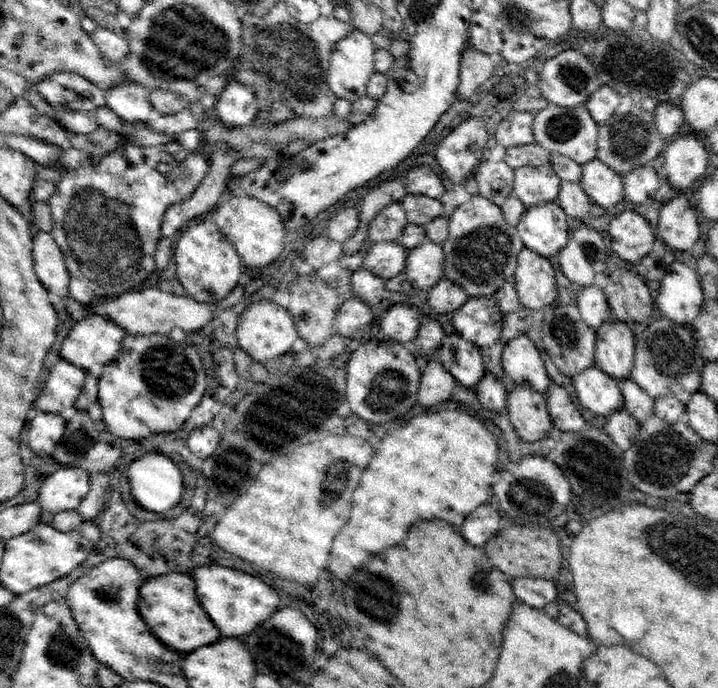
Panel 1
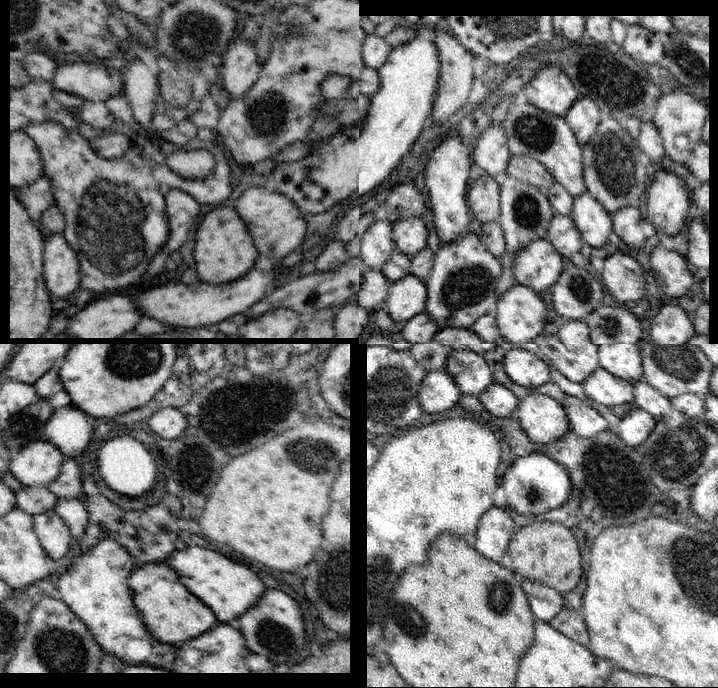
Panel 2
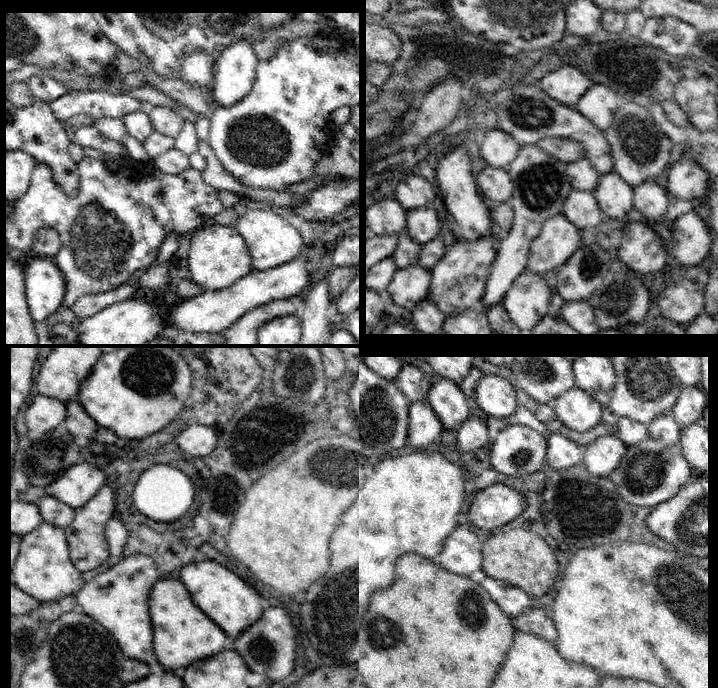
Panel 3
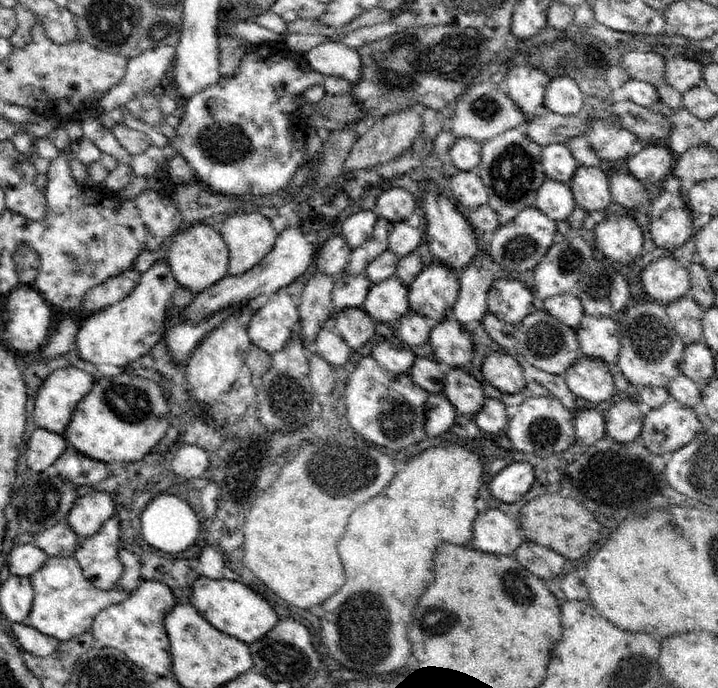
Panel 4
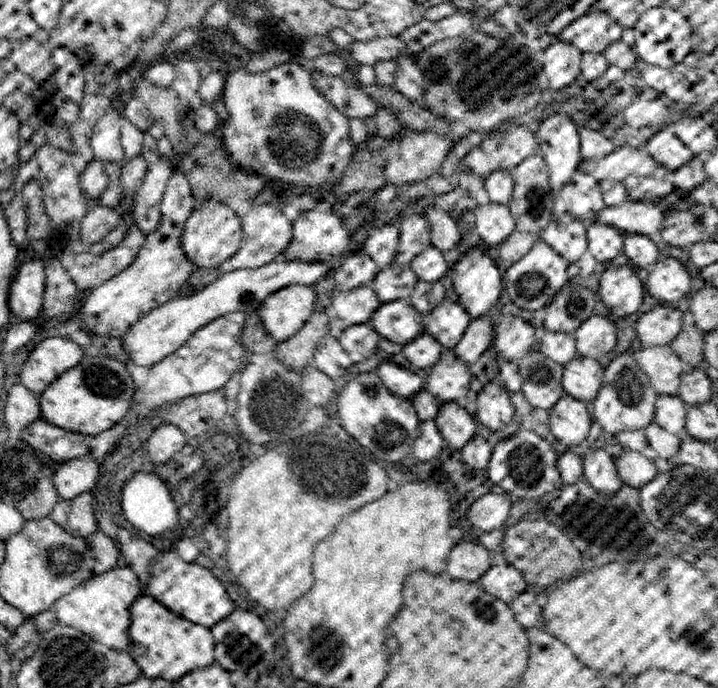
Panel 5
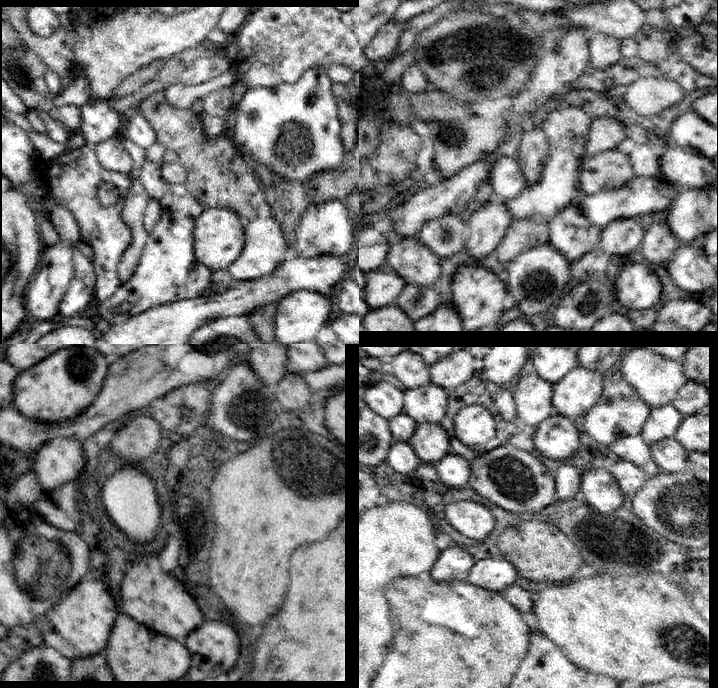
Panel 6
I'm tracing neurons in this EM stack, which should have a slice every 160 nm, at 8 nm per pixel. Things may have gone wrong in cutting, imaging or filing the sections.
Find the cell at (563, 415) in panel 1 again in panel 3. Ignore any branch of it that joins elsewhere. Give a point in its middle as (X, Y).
(562, 453)

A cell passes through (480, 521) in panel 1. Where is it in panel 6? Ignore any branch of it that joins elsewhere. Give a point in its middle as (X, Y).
(453, 565)

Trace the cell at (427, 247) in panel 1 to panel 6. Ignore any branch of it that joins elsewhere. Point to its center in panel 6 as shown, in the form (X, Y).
(388, 326)

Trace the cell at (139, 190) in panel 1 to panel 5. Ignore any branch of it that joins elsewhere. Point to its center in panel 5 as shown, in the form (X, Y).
(59, 176)

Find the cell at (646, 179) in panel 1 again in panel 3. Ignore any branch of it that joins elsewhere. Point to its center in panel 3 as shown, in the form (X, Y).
(650, 199)

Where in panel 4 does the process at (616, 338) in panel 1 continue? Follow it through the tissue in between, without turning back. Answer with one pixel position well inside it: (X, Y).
(598, 337)

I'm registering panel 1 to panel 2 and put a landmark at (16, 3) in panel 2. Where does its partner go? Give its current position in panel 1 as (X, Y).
(1, 11)

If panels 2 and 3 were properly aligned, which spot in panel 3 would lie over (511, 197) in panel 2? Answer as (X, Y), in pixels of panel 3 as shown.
(526, 173)

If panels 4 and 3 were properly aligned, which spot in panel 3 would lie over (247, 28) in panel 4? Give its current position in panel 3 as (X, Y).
(295, 29)

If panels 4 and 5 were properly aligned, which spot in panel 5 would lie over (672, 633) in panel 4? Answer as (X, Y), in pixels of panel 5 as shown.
(634, 664)

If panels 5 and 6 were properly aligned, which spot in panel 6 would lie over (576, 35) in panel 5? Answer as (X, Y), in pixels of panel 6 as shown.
(590, 9)

